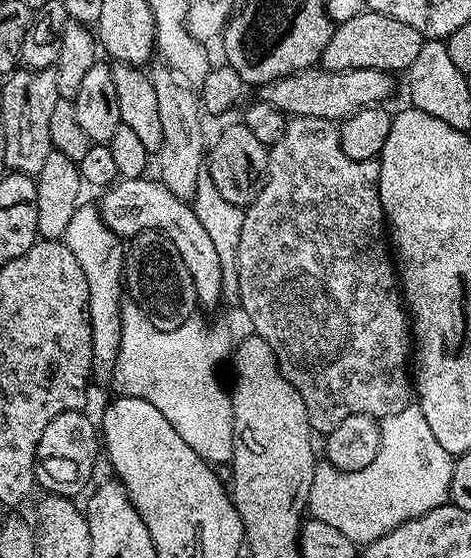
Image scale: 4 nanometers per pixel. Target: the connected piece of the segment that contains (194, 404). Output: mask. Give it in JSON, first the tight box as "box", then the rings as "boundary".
{"box":[112,300,233,464],"boundary":[[[127,300],[122,306],[122,334],[118,356],[112,370],[112,387],[116,393],[129,398],[149,401],[169,424],[177,430],[177,434],[185,440],[189,448],[207,462],[212,464],[230,463],[232,404],[230,393],[217,380],[217,366],[233,352],[233,338],[221,326],[209,326],[200,313],[194,313],[185,320],[181,328],[161,330],[150,324],[149,318],[141,312],[135,302]]]}

